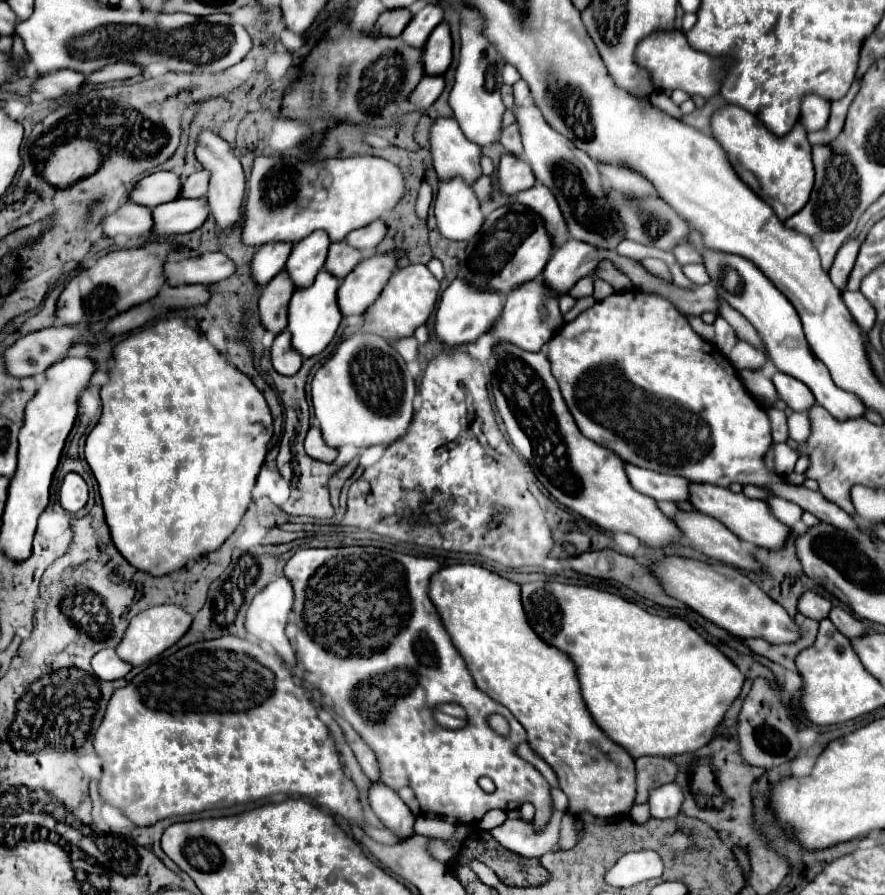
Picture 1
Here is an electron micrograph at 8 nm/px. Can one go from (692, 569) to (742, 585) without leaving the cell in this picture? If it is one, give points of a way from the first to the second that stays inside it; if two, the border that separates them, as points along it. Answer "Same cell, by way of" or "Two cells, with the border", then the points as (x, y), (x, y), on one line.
Same cell, by way of (718, 578)

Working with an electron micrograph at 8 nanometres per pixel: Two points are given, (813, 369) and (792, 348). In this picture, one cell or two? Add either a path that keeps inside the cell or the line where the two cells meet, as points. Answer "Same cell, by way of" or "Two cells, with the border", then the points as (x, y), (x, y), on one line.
Same cell, by way of (801, 360)

